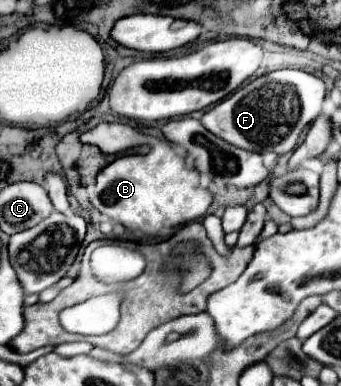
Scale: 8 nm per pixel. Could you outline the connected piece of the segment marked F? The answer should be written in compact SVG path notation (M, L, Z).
M277 69L253 79L219 101L201 117L201 123L213 135L241 149L257 153L275 151L281 155L295 149L299 133L321 113L323 97L325 83L321 77L303 69Z

